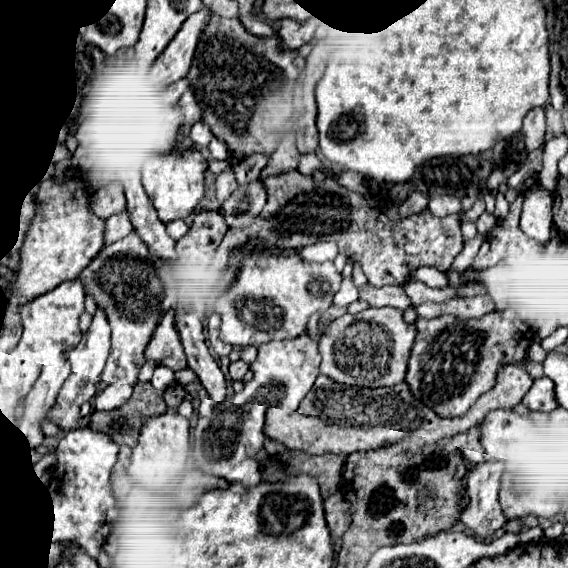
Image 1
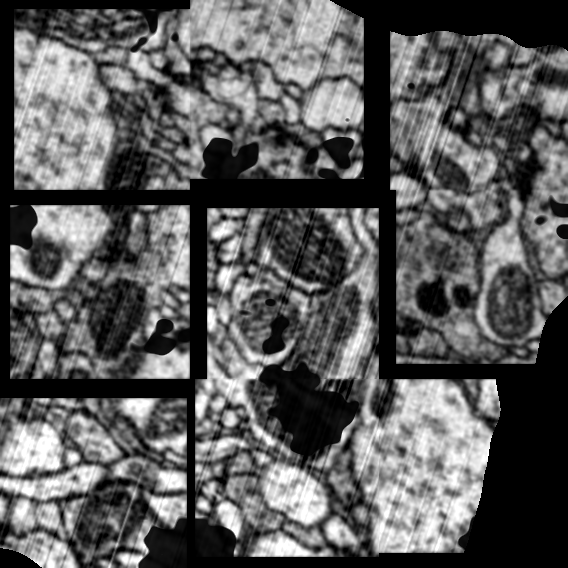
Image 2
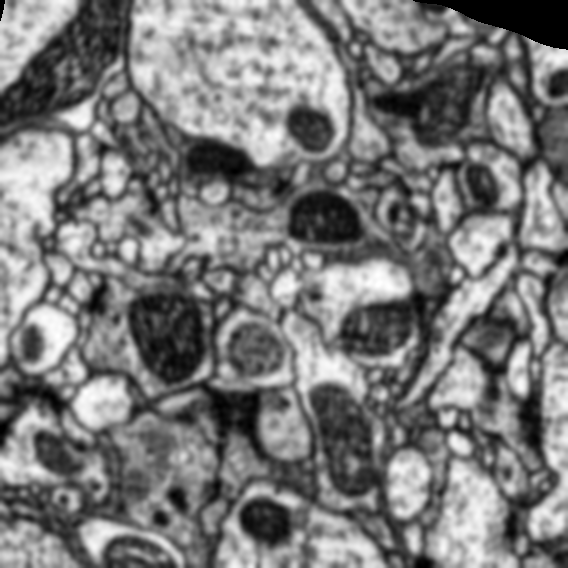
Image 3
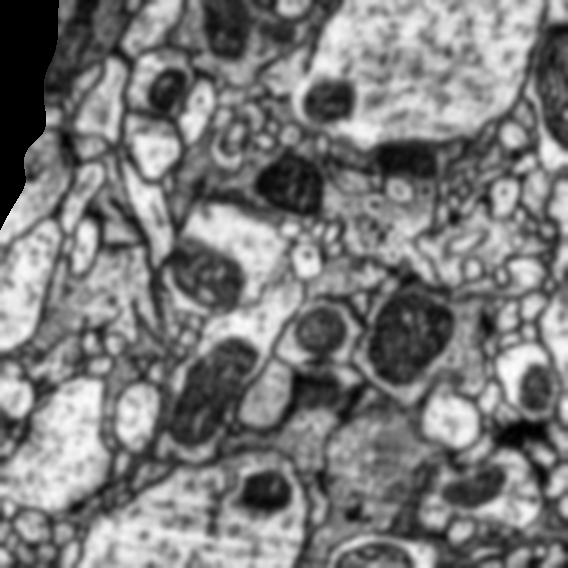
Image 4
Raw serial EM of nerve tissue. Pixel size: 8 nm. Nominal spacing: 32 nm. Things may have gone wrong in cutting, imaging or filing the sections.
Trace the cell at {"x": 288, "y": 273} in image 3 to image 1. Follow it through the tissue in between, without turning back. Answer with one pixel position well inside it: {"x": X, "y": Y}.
{"x": 347, "y": 293}

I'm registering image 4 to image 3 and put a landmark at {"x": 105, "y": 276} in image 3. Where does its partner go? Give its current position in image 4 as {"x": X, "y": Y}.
{"x": 484, "y": 301}

